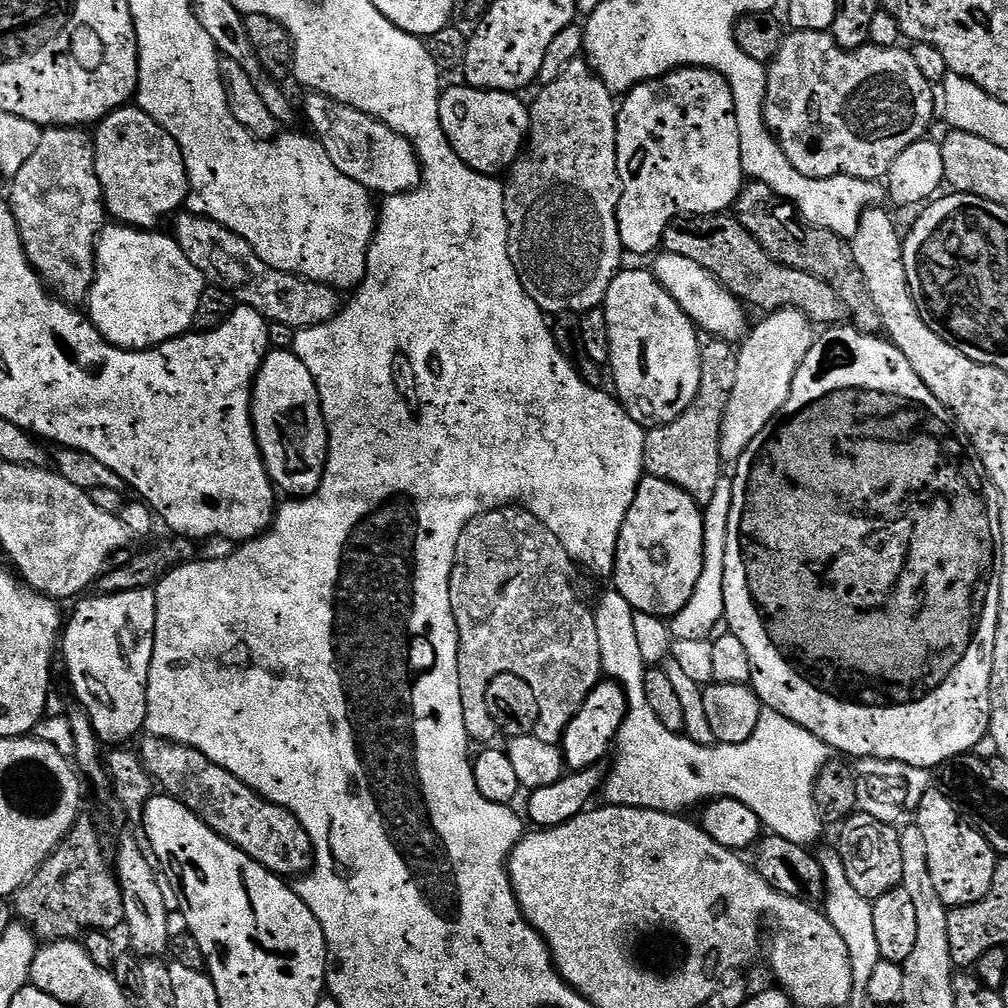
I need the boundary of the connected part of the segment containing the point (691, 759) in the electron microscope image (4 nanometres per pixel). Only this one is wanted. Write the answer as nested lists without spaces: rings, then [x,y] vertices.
[[[609,590],[600,600],[600,605],[595,605],[594,615],[598,642],[600,643],[600,666],[607,679],[615,680],[622,686],[628,699],[628,713],[622,722],[620,732],[616,736],[615,747],[620,748],[620,757],[616,765],[611,765],[608,778],[604,782],[602,796],[608,804],[621,804],[624,808],[652,808],[655,812],[679,813],[680,808],[703,806],[711,801],[719,800],[721,796],[742,802],[758,814],[761,825],[771,835],[781,836],[795,844],[812,846],[820,836],[822,821],[816,803],[814,802],[814,782],[830,759],[830,749],[823,744],[810,730],[790,722],[782,714],[772,708],[761,707],[758,726],[754,726],[754,734],[746,738],[746,742],[737,744],[699,744],[689,736],[679,732],[666,730],[662,722],[650,710],[650,702],[646,698],[646,678],[644,673],[646,665],[638,646],[637,631],[634,630],[636,612],[622,598],[620,593]]]

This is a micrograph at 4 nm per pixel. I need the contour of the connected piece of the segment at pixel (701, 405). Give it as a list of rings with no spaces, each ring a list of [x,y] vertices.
[[[707,334],[700,336],[700,365],[702,378],[694,402],[677,420],[660,428],[647,429],[642,440],[642,468],[647,475],[662,478],[678,486],[698,505],[705,506],[714,497],[717,483],[722,476],[720,459],[720,435],[722,418],[726,418],[726,406],[730,394],[734,394],[734,381],[738,375],[737,349],[727,340]]]

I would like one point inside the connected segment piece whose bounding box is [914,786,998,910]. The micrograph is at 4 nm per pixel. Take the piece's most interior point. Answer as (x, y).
(962, 862)

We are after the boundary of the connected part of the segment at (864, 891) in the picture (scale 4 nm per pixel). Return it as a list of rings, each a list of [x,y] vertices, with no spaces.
[[[856,814],[844,821],[839,832],[838,851],[846,866],[846,878],[850,878],[850,886],[854,886],[854,890],[858,890],[858,894],[862,894],[862,898],[874,901],[882,898],[882,894],[901,887],[902,842],[900,841],[900,828],[890,826],[886,822],[878,822],[878,818]]]

